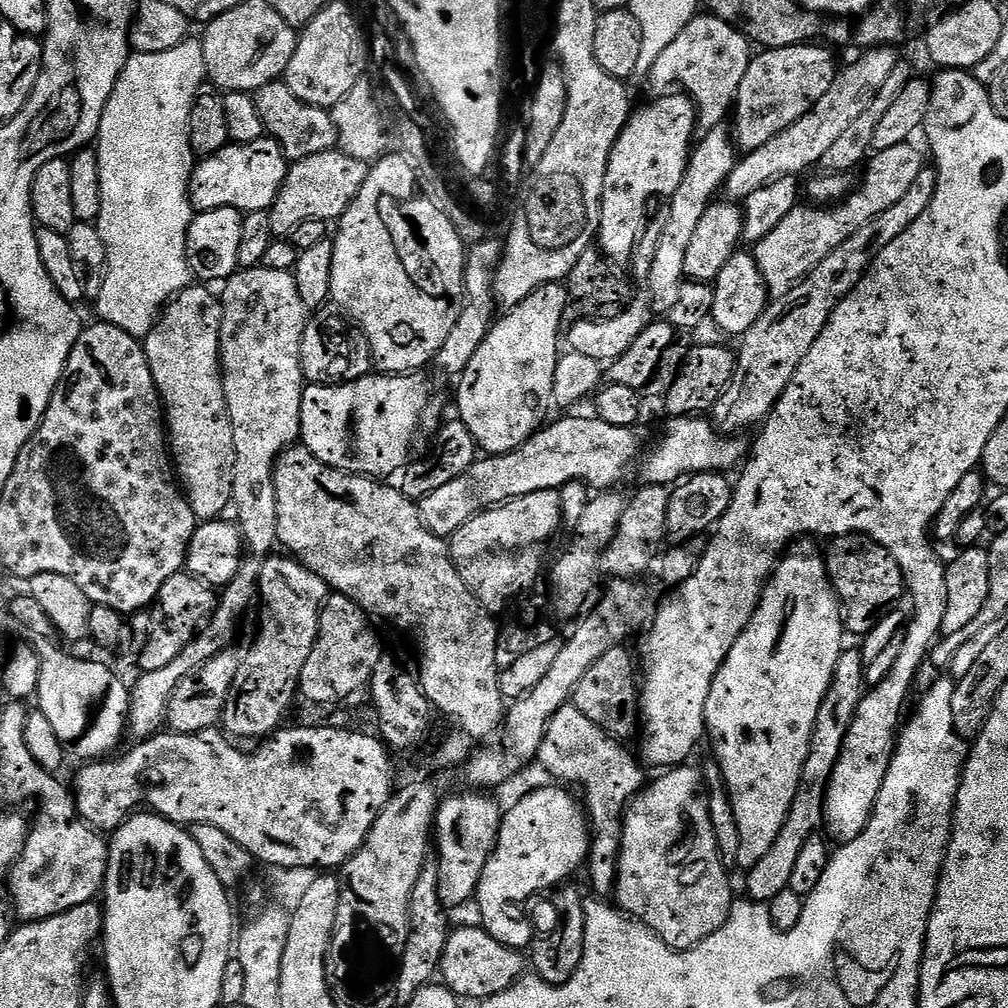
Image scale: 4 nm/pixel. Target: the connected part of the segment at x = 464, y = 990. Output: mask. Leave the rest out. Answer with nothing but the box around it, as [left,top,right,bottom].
[439,926,526,1002]

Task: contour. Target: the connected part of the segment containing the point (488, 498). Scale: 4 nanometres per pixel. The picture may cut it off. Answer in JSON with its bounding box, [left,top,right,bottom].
[419,416,640,538]

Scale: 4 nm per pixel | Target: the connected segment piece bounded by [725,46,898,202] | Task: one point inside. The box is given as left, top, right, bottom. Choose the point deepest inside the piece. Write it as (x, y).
(800, 146)

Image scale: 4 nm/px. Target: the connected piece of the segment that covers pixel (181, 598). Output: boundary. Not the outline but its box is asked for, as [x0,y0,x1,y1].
[140,570,217,672]

